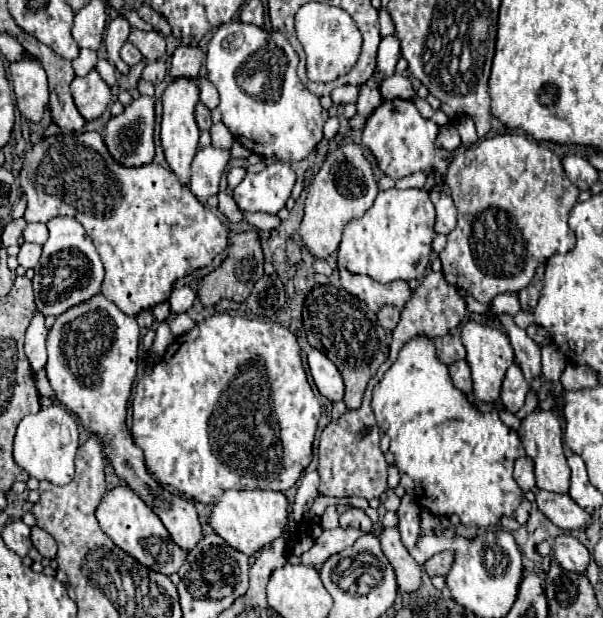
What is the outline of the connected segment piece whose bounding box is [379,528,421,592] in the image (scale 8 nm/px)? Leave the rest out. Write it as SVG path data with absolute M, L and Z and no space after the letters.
M383 528L379 538L381 538L381 548L385 550L385 556L389 558L389 562L395 568L399 588L403 588L407 592L417 590L417 586L421 586L421 566L413 560L413 556L403 546L399 530Z

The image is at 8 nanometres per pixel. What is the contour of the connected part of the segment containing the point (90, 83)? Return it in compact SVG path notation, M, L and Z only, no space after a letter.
M95 68L87 76L75 76L75 80L71 82L71 94L77 110L89 122L99 118L111 102L111 88L101 80Z

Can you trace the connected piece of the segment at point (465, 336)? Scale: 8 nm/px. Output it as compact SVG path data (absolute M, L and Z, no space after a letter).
M467 322L461 332L461 342L467 350L467 364L471 368L471 382L473 382L475 398L483 400L483 402L499 400L505 372L513 364L513 348L509 344L509 338L501 330L497 330L489 324Z

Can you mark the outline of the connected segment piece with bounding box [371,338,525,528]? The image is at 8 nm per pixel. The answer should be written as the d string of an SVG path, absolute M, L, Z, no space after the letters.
M413 338L413 342L407 342L407 344L405 344L405 350L401 350L397 362L385 372L383 380L375 386L371 406L373 406L373 412L375 412L375 416L377 416L379 428L385 430L385 432L391 436L391 448L389 448L389 450L395 454L395 464L397 464L397 468L399 468L401 472L409 474L409 476L413 478L413 482L415 482L415 492L417 492L415 498L417 498L417 504L419 504L421 508L429 510L433 516L439 516L439 518L457 514L459 520L461 520L461 524L465 524L465 526L479 526L479 528L497 526L503 516L515 518L515 510L517 510L517 506L523 502L523 490L521 490L521 488L517 486L517 482L513 480L513 464L515 464L515 460L517 460L521 454L525 454L525 450L523 450L523 446L521 446L521 440L519 440L519 436L517 436L517 432L515 432L513 428L509 428L509 426L505 426L505 424L501 422L501 418L499 418L497 412L487 412L487 414L485 414L485 412L479 412L479 410L467 400L467 396L461 394L461 390L457 390L457 388L453 386L453 382L451 382L451 378L449 378L447 366L441 364L441 362L437 360L437 356L435 356L435 344L433 344L433 342L429 342L427 338Z

